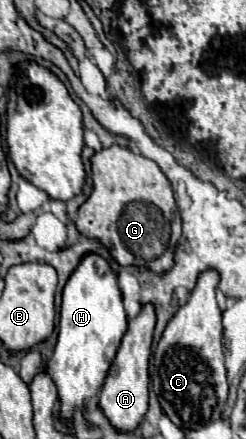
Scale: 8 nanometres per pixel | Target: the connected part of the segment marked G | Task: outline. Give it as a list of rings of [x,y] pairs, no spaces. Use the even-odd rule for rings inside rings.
[[[114,145],[94,153],[92,181],[94,181],[94,191],[88,197],[88,201],[78,209],[76,229],[84,237],[98,239],[106,249],[110,249],[112,257],[122,267],[136,265],[138,261],[140,265],[146,265],[154,273],[164,273],[172,269],[174,251],[182,235],[182,221],[178,217],[178,207],[174,201],[172,187],[166,175],[160,171],[160,167],[148,157],[136,155],[126,147]],[[168,239],[170,239],[170,245],[166,247]],[[150,251],[164,251],[164,255],[144,261],[150,257]]]

